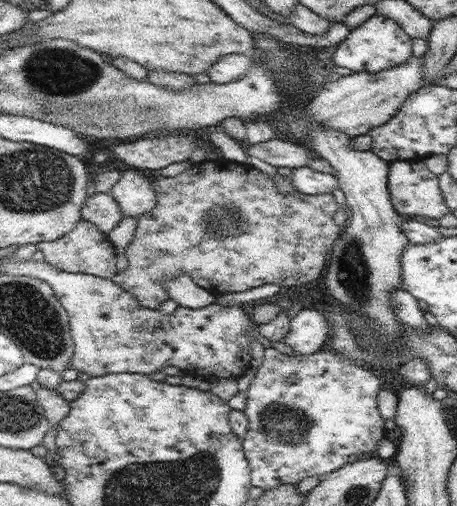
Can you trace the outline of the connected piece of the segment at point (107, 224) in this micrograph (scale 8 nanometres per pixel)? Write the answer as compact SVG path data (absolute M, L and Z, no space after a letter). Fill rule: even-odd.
M96 190L90 192L88 206L84 206L84 220L92 222L100 232L104 234L112 232L120 224L122 214L124 212L112 194L104 194Z

